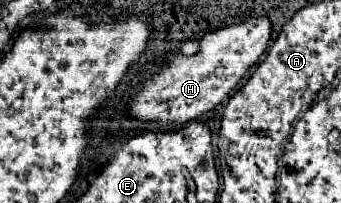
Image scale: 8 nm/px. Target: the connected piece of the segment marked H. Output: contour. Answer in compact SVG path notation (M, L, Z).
M252 18L244 24L234 24L204 34L196 54L172 56L160 74L140 86L140 92L132 98L132 116L140 120L158 120L164 124L184 124L212 110L234 90L248 68L258 62L260 54L266 50L270 32L272 28L268 18Z

